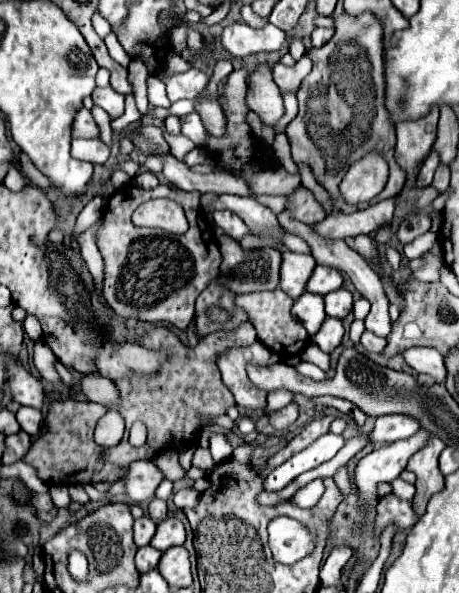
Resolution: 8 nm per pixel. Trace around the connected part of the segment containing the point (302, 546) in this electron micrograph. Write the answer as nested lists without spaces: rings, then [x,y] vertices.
[[[274,517],[268,523],[268,544],[272,557],[282,565],[294,565],[316,545],[316,533],[292,517]]]

